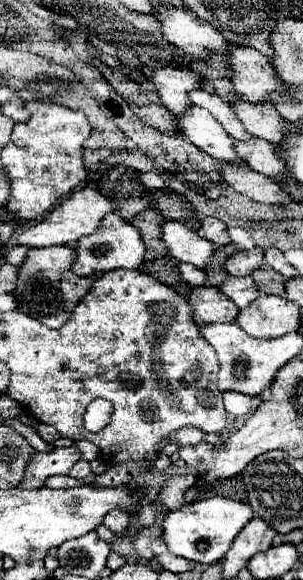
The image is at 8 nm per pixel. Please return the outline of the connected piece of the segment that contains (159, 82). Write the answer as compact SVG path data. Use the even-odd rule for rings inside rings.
M160 68L154 70L148 78L148 84L158 92L164 106L174 114L184 114L192 102L188 94L192 90L202 90L204 78L192 70L178 70L178 68Z

